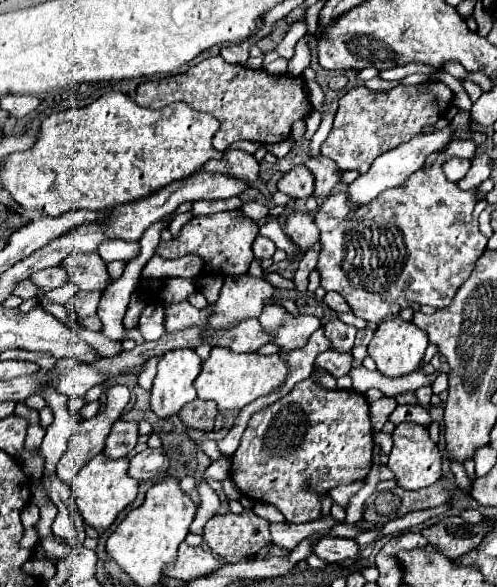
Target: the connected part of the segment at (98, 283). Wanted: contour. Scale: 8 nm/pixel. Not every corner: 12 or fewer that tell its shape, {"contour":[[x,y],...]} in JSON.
{"contour":[[71,253],[63,267],[81,291],[111,285],[99,253]]}

